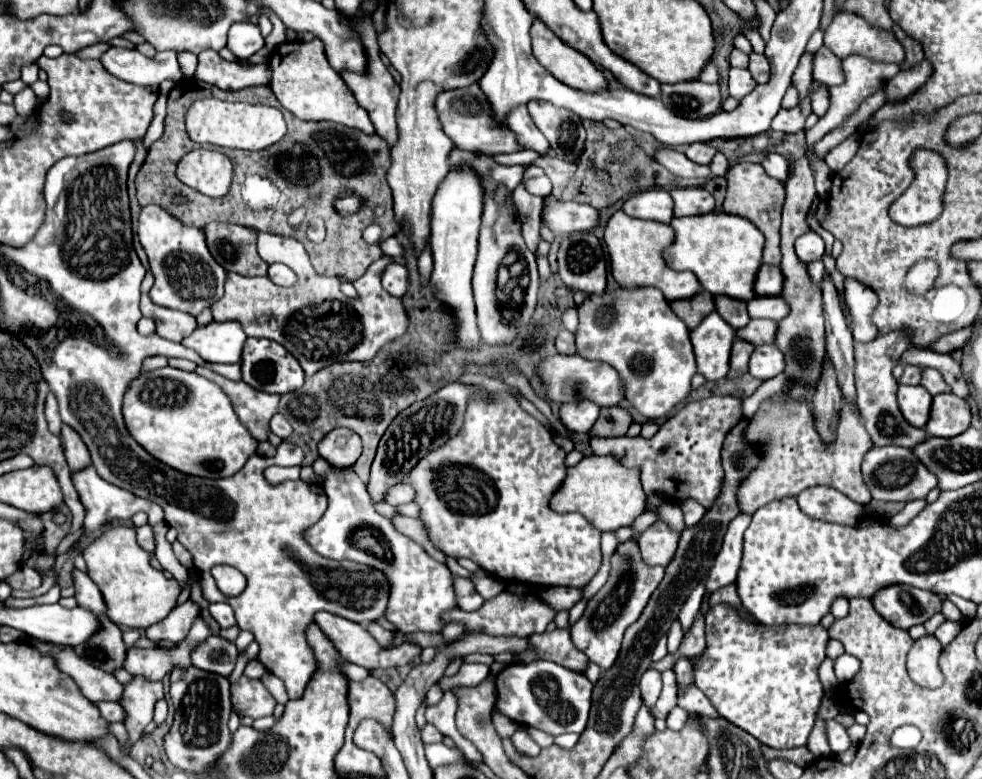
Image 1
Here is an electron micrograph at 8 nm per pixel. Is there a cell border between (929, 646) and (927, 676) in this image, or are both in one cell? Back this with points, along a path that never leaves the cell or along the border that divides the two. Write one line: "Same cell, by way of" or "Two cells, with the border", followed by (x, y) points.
Same cell, by way of (926, 661)

